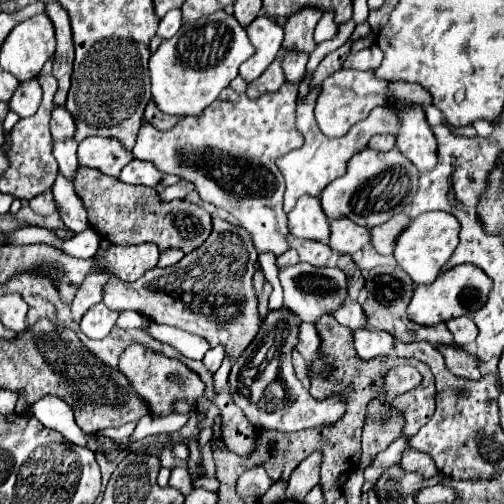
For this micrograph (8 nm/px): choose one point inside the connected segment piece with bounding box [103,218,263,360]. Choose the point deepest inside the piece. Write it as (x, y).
(210, 293)

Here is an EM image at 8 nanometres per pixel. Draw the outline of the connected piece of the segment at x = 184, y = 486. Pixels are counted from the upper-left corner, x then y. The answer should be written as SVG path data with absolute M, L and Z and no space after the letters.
M175 466L171 470L171 478L169 478L169 486L181 490L183 494L189 494L193 488L191 488L191 476L187 472L187 468L181 468L181 466Z

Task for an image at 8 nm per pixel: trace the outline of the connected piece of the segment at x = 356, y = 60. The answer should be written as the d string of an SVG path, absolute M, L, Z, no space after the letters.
M377 44L357 52L357 54L349 54L349 58L345 60L343 68L359 68L359 70L371 70L377 68L381 62L381 48Z

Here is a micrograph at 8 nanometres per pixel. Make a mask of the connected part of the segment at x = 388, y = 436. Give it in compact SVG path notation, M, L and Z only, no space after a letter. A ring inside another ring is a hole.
M373 400L369 404L369 420L363 428L363 444L361 444L363 452L361 452L359 468L367 468L379 452L383 452L395 438L399 438L401 426L403 420L395 410ZM379 416L389 416L389 418L387 422L379 422Z

